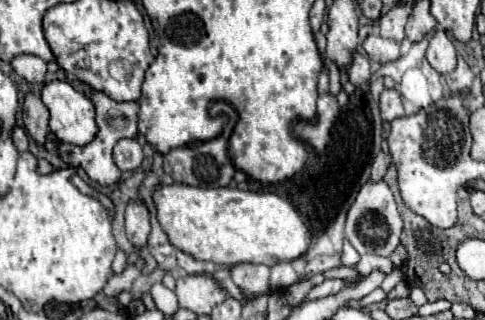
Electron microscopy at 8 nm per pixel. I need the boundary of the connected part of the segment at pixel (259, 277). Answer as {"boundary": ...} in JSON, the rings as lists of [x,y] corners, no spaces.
{"boundary":[[[236,264],[230,268],[230,276],[246,296],[258,298],[268,290],[270,268],[260,264]]]}

